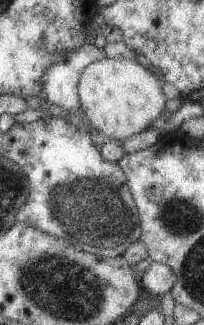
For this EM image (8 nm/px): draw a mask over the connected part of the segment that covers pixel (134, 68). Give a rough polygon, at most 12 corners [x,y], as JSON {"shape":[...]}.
{"shape":[[137,60],[91,62],[85,120],[106,140],[151,129],[167,98]]}

